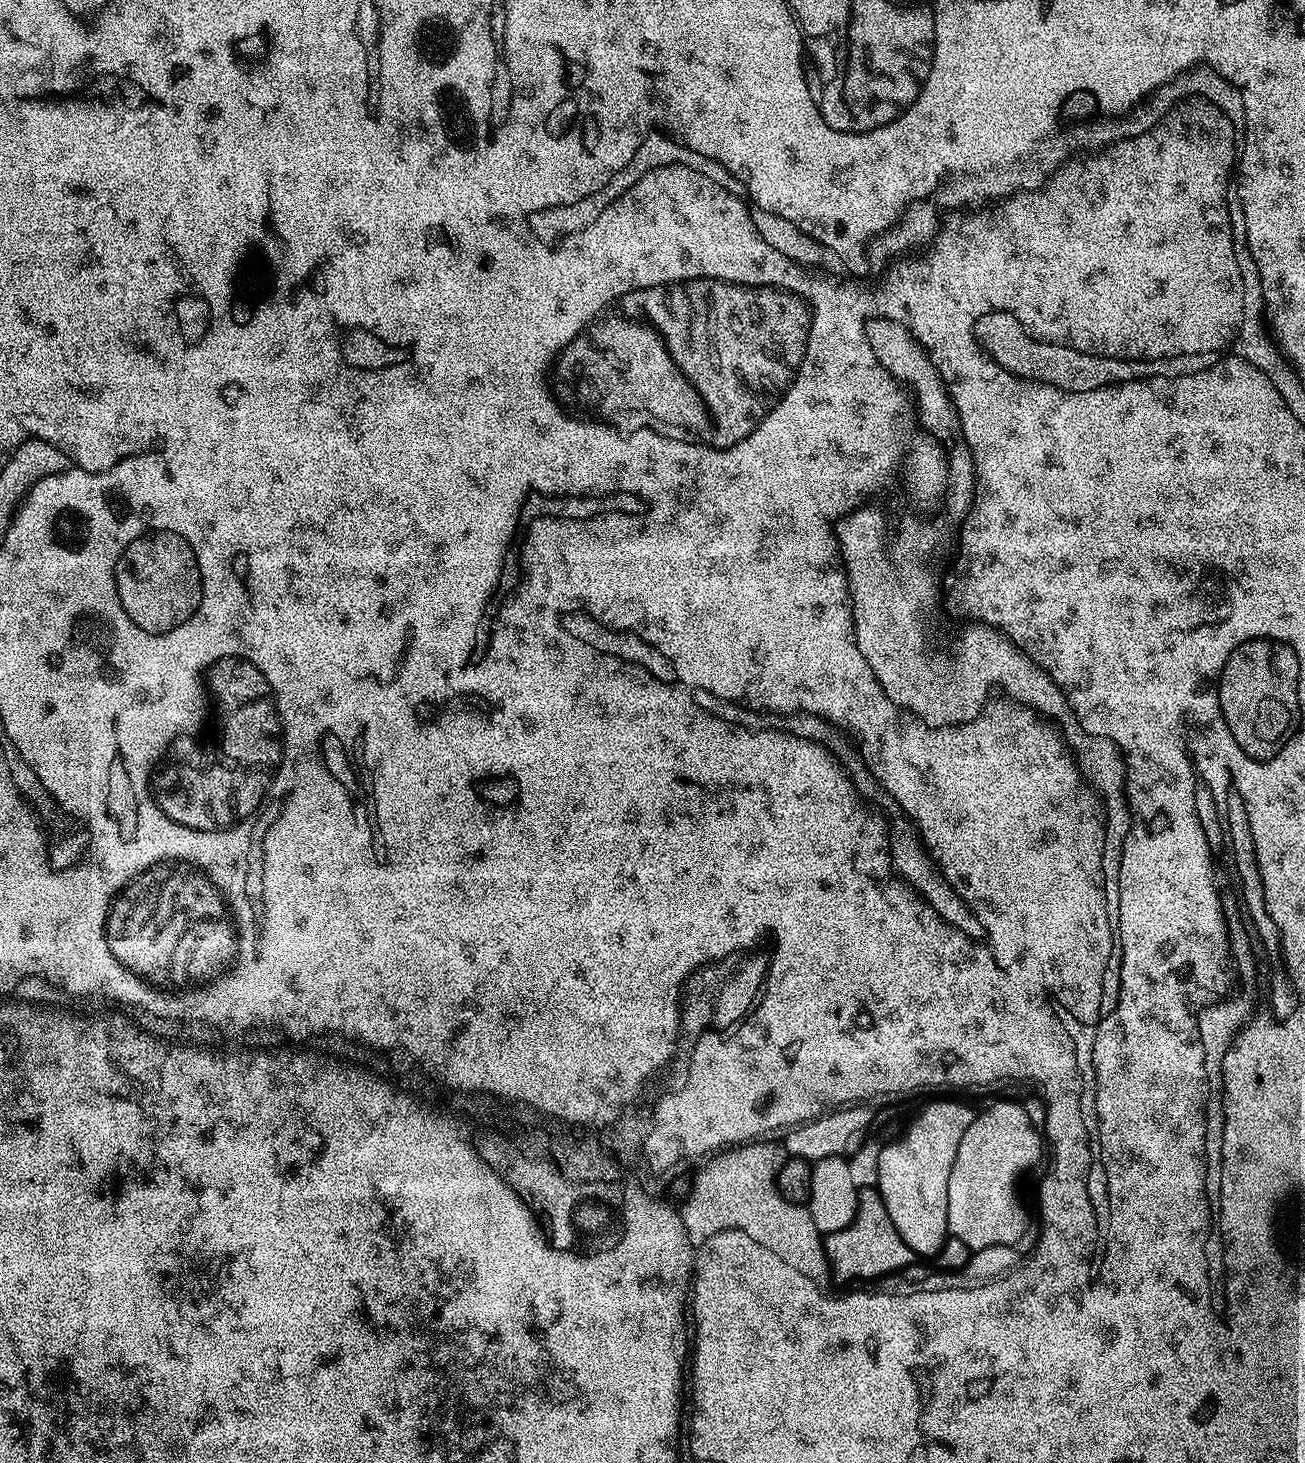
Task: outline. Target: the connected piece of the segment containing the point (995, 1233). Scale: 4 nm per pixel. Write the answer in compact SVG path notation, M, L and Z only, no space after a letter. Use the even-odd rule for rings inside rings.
M985 1107L976 1119L976 1136L972 1136L972 1128L968 1127L966 1135L962 1137L962 1143L958 1145L958 1158L954 1158L954 1170L950 1170L950 1190L948 1191L948 1230L951 1239L961 1240L971 1250L982 1248L1006 1248L1019 1245L1024 1231L1028 1228L1028 1212L1016 1193L1016 1183L1023 1172L1032 1172L1036 1161L1036 1152L1032 1148L1038 1147L1032 1144L1039 1134L1036 1128L1016 1128L1016 1108ZM996 1120L1008 1128L1008 1136L996 1136Z

